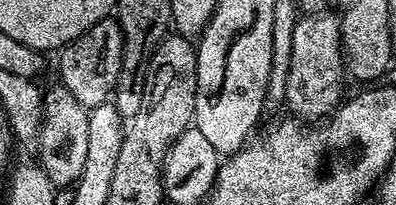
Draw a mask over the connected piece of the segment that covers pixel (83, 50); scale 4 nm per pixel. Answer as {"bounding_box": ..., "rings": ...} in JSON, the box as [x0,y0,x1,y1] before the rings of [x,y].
{"bounding_box":[60,16,124,109],"rings":[[[108,16],[60,50],[60,84],[64,85],[67,91],[71,91],[71,95],[75,95],[75,99],[83,108],[94,109],[112,98],[113,88],[121,74],[124,42],[121,22]]]}

